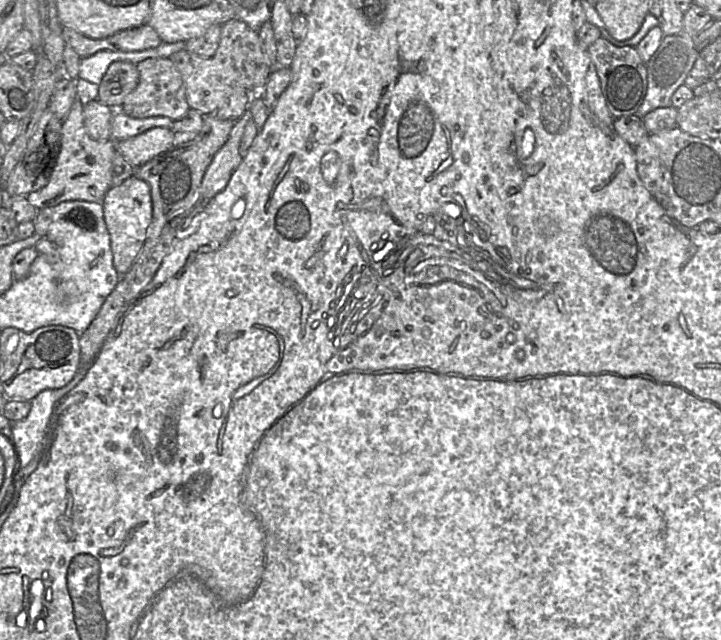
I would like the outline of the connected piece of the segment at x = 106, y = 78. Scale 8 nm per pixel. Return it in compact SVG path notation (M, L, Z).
M128 61L113 62L102 78L97 99L112 109L119 109L138 83L139 72L135 64Z

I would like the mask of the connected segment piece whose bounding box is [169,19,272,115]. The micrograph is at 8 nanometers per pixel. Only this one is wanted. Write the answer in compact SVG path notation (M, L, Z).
M231 19L221 26L219 46L212 57L204 58L183 49L169 59L181 74L189 107L202 115L215 113L236 89L245 89L256 95L254 92L265 87L272 72L270 61L262 50L258 31L239 19Z

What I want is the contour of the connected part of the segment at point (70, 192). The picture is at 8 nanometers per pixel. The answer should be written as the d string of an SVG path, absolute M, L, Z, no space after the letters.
M76 98L70 111L62 121L61 147L54 167L46 176L47 184L30 192L26 199L37 210L52 208L62 202L81 200L101 202L111 186L112 159L117 153L112 140L96 141L85 130L84 105Z

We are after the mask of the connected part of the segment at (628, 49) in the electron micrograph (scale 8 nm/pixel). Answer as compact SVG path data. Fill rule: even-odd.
M601 36L587 50L596 67L601 90L611 115L615 119L635 115L647 91L647 67L637 49L632 46L616 47Z

